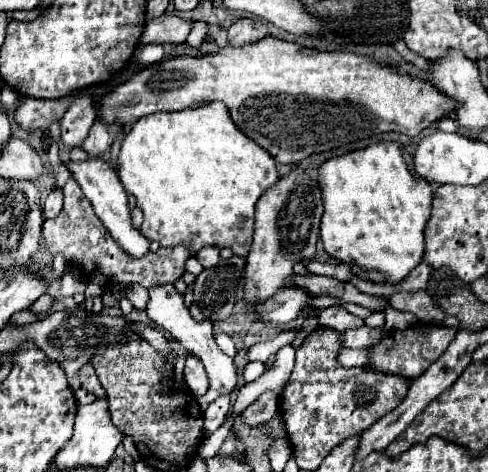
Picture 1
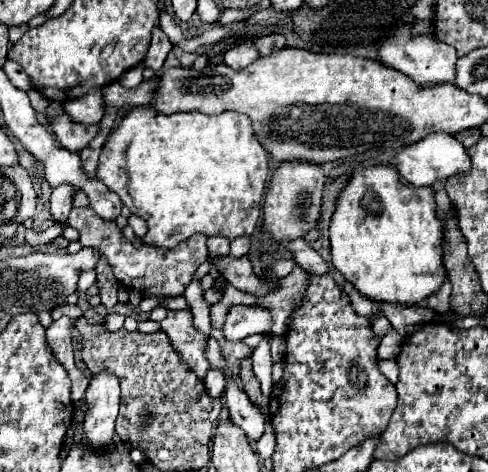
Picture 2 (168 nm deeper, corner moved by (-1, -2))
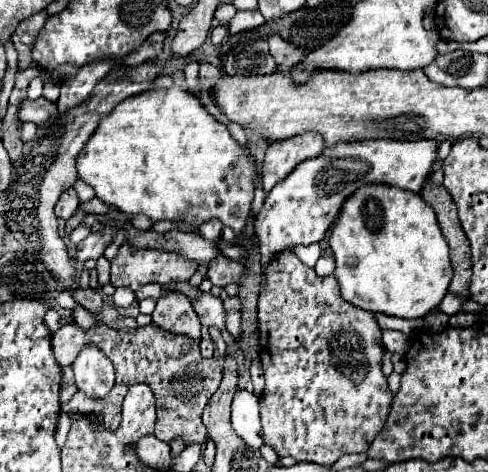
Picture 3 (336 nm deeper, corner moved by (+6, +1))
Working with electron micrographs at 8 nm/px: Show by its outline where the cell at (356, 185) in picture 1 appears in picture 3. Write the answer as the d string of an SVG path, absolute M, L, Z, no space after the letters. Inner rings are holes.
M375 183L361 187L355 195L351 195L333 225L331 249L337 263L335 277L341 297L371 313L385 313L403 319L425 317L427 313L437 311L453 279L449 247L435 219L435 211L421 199L419 193L399 187Z

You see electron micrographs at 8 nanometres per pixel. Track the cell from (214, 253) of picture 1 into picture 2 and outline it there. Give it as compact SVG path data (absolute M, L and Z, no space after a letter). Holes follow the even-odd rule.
M210 236L208 238L208 252L214 256L214 258L224 258L228 254L228 246L230 246L230 240L224 238L224 236Z

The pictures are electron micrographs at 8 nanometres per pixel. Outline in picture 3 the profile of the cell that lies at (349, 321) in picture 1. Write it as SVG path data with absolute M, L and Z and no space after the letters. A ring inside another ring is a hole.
M447 293L445 301L443 301L443 305L441 305L441 311L447 313L447 315L455 315L455 313L461 311L463 303L465 303L465 299L461 299L459 295L455 295L455 293Z

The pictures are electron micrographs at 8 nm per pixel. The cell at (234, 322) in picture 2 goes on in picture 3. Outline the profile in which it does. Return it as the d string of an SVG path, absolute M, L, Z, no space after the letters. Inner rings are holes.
M199 293L195 299L191 299L191 305L195 313L199 315L201 325L211 327L215 325L217 329L225 327L225 309L223 301L211 293Z

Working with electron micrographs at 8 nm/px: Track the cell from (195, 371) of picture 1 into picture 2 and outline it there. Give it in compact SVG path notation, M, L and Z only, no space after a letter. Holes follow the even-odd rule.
M172 310L168 312L168 320L162 320L160 326L168 334L170 344L180 354L182 362L204 382L210 368L208 360L204 360L204 344L200 344L200 340L206 340L206 336L194 328L192 314L188 310Z

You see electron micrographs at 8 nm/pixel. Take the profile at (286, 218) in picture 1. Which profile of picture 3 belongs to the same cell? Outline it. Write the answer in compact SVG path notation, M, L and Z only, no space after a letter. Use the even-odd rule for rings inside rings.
M299 133L289 139L273 141L265 153L261 167L263 191L269 193L277 181L285 179L295 169L295 165L309 157L317 157L323 149L325 145L319 133Z

